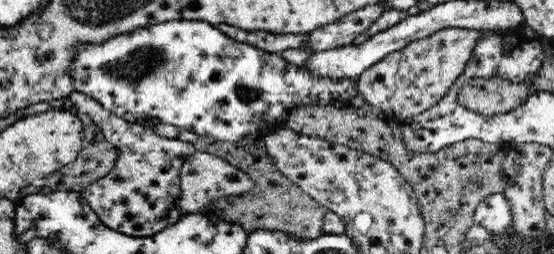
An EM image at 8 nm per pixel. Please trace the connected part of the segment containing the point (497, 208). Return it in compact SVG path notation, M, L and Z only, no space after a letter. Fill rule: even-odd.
M503 193L488 195L475 209L473 223L478 223L490 231L491 235L504 233L510 224L509 203L506 203Z

